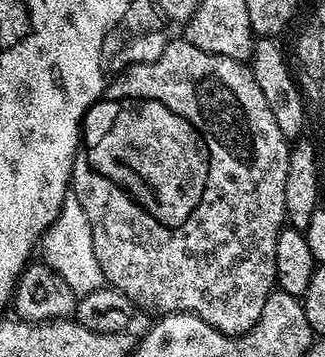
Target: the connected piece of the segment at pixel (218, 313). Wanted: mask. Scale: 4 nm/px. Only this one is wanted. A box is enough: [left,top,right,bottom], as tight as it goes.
[71,40,292,336]

